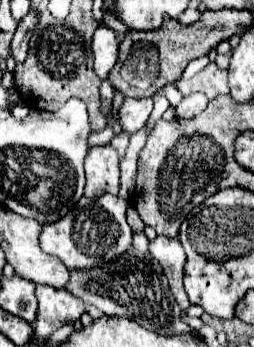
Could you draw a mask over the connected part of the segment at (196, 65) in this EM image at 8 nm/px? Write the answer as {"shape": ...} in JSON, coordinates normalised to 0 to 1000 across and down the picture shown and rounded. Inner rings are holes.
{"shape":[[[815,161],[760,173],[760,179],[752,179],[752,184],[728,196],[728,207],[720,207],[720,219],[713,219],[713,225],[728,231],[728,225],[752,225],[752,219],[768,219],[768,213],[776,213],[776,207],[791,207],[791,202],[799,202],[815,184],[823,184],[823,167],[815,167]]]}

